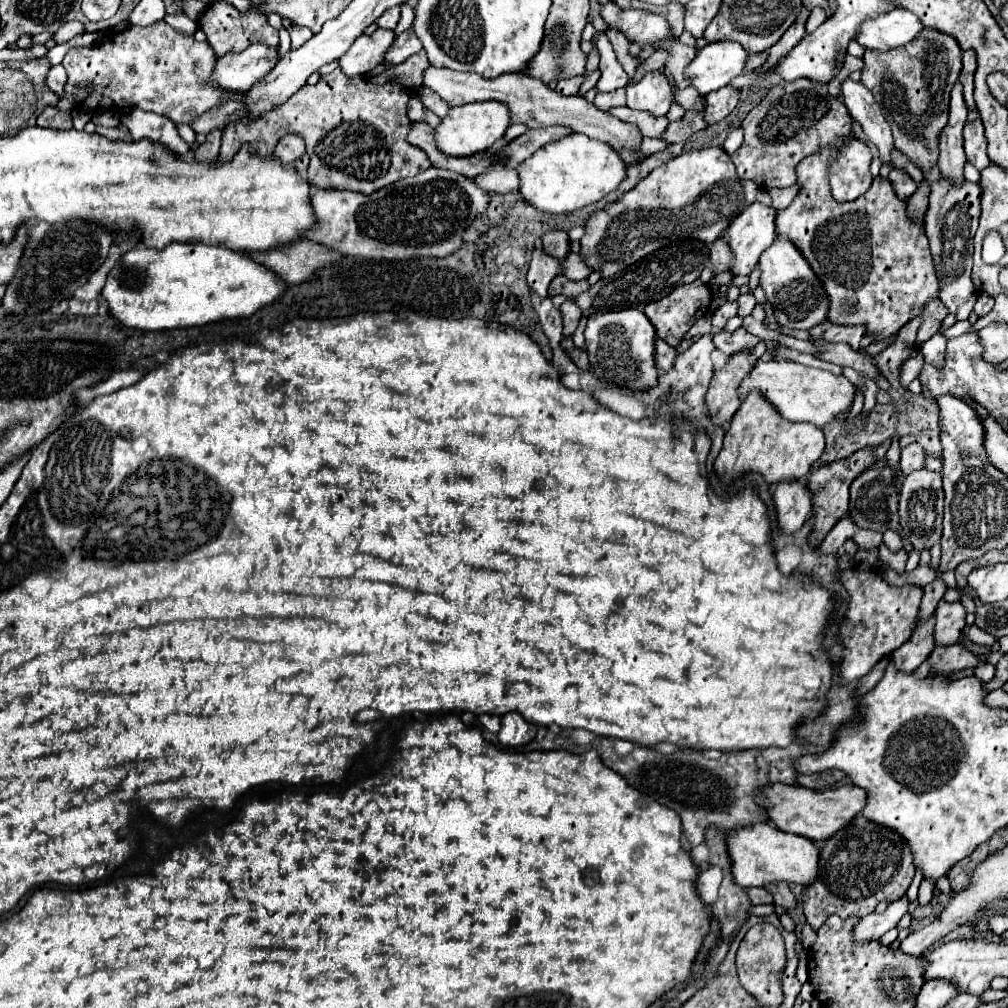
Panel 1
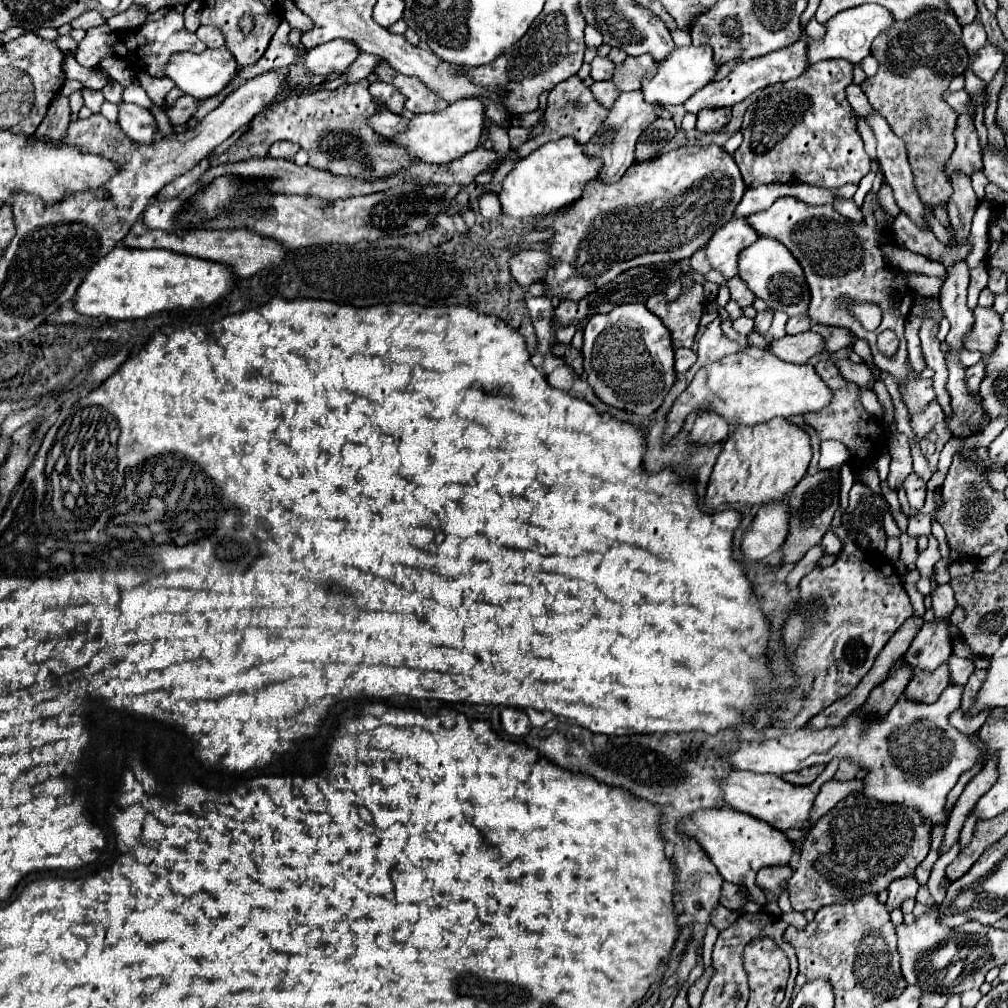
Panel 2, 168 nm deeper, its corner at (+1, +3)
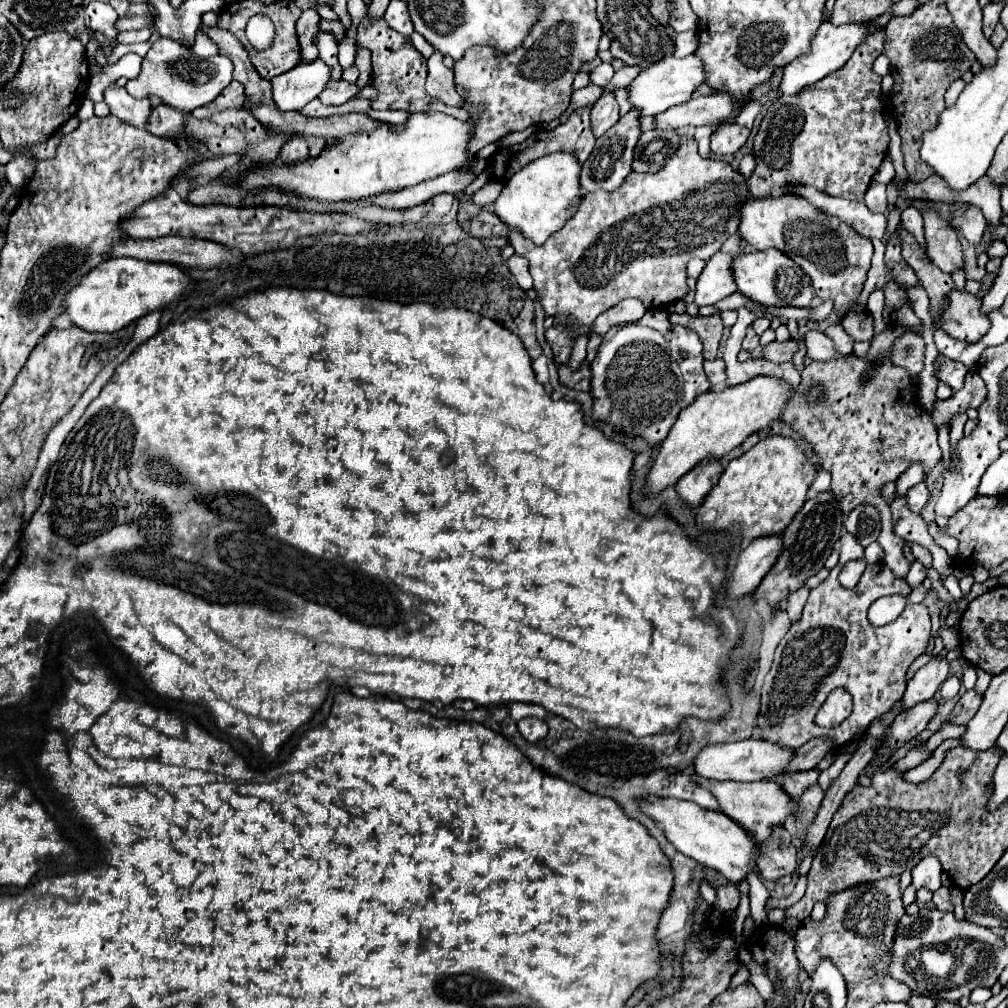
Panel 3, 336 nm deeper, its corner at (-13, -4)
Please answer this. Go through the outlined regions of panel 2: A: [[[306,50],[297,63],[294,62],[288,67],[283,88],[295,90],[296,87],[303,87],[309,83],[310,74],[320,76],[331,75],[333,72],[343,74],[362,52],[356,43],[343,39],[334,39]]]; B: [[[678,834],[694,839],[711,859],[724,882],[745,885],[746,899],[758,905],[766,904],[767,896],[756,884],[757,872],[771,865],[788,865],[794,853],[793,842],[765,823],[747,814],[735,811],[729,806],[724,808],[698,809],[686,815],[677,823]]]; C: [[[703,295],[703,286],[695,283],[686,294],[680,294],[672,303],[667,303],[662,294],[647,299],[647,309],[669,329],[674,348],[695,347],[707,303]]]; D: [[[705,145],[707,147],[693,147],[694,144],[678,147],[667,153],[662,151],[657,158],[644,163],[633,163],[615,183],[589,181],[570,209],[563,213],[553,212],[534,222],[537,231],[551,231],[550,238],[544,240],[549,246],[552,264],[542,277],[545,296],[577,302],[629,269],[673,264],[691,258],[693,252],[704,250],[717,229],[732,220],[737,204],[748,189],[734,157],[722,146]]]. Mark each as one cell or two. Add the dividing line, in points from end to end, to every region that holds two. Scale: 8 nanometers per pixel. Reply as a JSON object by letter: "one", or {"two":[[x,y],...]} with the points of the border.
{"A":"one","B":"one","C":"one","D":"one"}

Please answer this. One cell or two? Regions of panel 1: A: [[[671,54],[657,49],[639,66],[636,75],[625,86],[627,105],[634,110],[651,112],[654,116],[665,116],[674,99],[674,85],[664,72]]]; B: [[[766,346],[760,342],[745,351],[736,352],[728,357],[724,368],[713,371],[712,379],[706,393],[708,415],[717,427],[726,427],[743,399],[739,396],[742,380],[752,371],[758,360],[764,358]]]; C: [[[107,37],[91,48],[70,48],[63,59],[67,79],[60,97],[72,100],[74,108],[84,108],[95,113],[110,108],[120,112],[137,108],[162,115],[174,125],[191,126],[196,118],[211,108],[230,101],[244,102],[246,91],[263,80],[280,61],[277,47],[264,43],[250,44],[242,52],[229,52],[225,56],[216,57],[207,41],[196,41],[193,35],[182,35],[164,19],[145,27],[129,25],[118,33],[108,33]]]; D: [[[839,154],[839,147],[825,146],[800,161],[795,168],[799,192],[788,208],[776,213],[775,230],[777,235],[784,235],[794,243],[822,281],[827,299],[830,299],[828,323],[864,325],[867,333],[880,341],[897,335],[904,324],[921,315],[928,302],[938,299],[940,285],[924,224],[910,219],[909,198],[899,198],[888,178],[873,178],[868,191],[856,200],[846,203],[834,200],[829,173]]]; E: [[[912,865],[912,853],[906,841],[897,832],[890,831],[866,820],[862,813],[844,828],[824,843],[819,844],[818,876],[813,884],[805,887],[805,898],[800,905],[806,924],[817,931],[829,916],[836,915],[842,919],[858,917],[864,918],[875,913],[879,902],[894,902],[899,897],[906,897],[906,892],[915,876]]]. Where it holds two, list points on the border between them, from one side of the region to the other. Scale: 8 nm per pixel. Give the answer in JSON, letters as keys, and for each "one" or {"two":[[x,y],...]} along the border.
{"A":{"two":[[663,70],[650,70],[637,81],[630,83]]},"B":"one","C":{"two":[[217,57],[214,60],[212,80],[220,87],[244,93]]},"D":"one","E":"one"}

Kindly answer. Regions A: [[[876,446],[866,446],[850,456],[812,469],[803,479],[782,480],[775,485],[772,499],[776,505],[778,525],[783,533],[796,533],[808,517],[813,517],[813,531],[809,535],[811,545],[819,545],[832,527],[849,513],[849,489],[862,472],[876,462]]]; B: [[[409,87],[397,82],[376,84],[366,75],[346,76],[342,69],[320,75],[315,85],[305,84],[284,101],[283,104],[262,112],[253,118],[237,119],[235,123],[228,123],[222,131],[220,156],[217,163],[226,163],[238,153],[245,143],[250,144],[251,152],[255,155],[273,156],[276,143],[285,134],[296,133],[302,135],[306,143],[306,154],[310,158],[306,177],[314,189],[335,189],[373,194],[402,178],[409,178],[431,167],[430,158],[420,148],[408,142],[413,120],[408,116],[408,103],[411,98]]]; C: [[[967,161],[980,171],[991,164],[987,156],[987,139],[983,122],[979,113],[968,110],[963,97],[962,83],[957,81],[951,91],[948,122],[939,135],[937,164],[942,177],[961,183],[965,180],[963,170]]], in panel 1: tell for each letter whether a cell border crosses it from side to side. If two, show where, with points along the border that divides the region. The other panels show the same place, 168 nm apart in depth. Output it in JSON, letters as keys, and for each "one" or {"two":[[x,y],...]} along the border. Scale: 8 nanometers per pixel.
{"A":{"two":[[806,478],[811,496],[812,506],[810,513],[812,515]]},"B":"one","C":{"two":[[970,112],[965,117],[962,129],[962,145],[967,160]]}}

